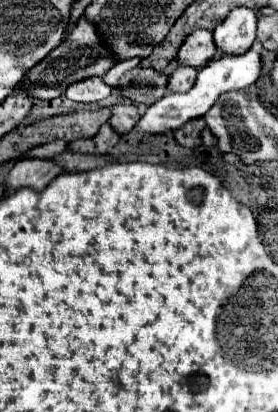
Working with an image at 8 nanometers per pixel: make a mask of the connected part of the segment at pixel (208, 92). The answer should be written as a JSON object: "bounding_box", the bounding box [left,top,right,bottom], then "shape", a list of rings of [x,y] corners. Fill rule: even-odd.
{"bounding_box":[137,47,261,133],"shape":[[[251,47],[243,55],[223,53],[221,57],[213,57],[205,67],[201,67],[197,71],[197,81],[191,87],[191,91],[187,91],[187,93],[167,93],[163,99],[159,99],[159,101],[155,101],[153,105],[147,107],[147,111],[139,119],[137,127],[143,133],[173,131],[179,125],[183,125],[185,121],[189,121],[191,117],[203,117],[221,93],[231,91],[231,89],[245,89],[245,87],[253,85],[259,75],[261,75],[261,55],[259,55],[257,47]]]}

